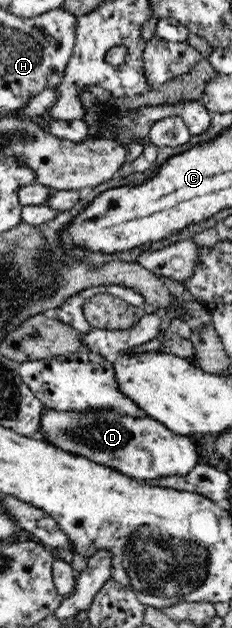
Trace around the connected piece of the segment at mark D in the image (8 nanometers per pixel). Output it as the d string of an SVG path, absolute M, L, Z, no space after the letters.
M47 409L40 416L40 432L36 437L65 452L88 458L137 480L175 474L185 476L198 466L194 439L171 432L162 422L149 416L135 418L121 415L115 409L89 409L85 412Z

